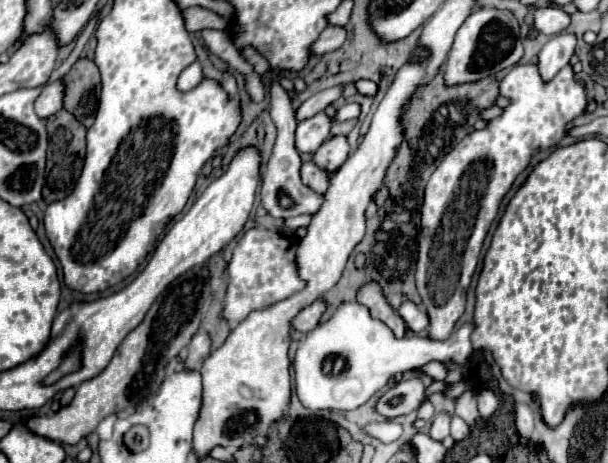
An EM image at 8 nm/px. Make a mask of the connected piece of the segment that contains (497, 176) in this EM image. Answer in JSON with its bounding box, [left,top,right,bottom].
[415,64,587,340]

